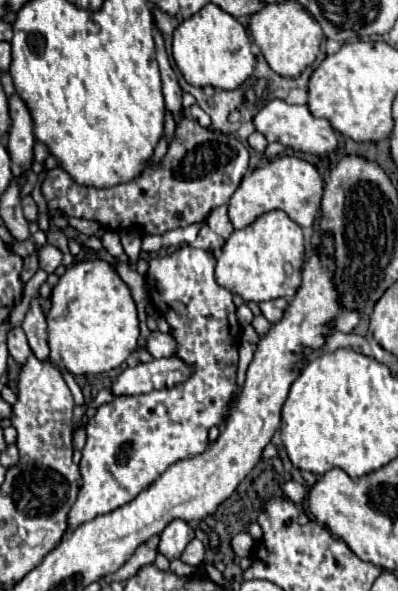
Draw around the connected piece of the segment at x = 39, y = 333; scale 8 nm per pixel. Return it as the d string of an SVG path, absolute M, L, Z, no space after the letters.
M35 297L21 327L23 327L23 331L25 331L27 339L29 339L29 347L31 347L33 355L39 361L49 361L49 345L47 345L47 333L45 333L43 307L45 307L45 299Z

